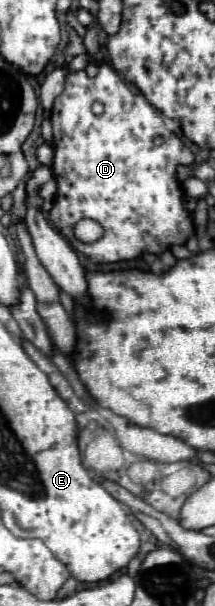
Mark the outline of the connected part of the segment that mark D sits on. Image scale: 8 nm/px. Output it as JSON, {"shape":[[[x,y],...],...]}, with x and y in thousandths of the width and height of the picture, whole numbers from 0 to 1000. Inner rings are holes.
{"shape":[[[470,107],[451,127],[433,130],[414,130],[395,117],[312,120],[302,147],[256,163],[237,180],[237,203],[256,223],[247,285],[274,315],[228,358],[247,371],[321,394],[349,414],[405,421],[433,434],[535,434],[628,427],[665,414],[749,417],[795,404],[860,404],[907,375],[888,351],[851,345],[851,312],[814,295],[814,279],[833,272],[888,272],[898,252],[767,210],[749,186],[665,157],[628,157],[591,147],[544,117],[507,107]],[[377,361],[460,365],[488,388],[442,401],[358,398],[340,375]]]}

